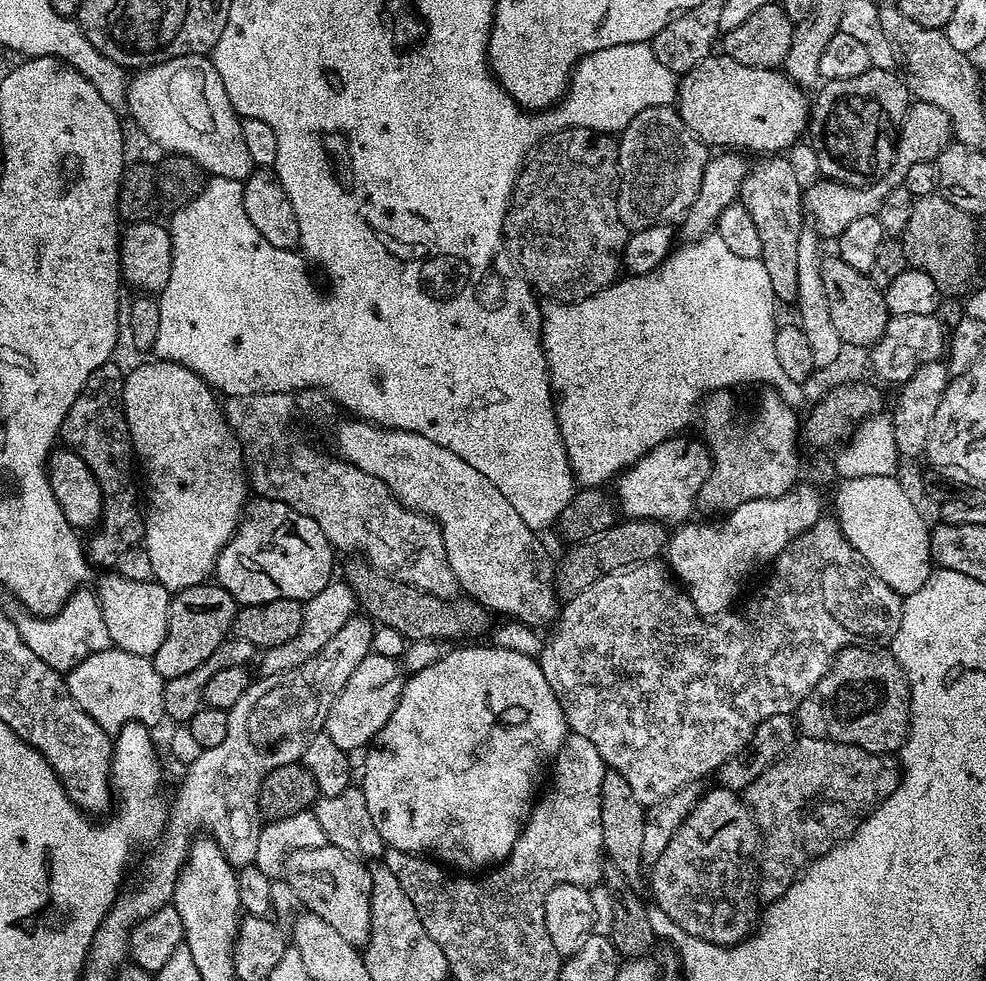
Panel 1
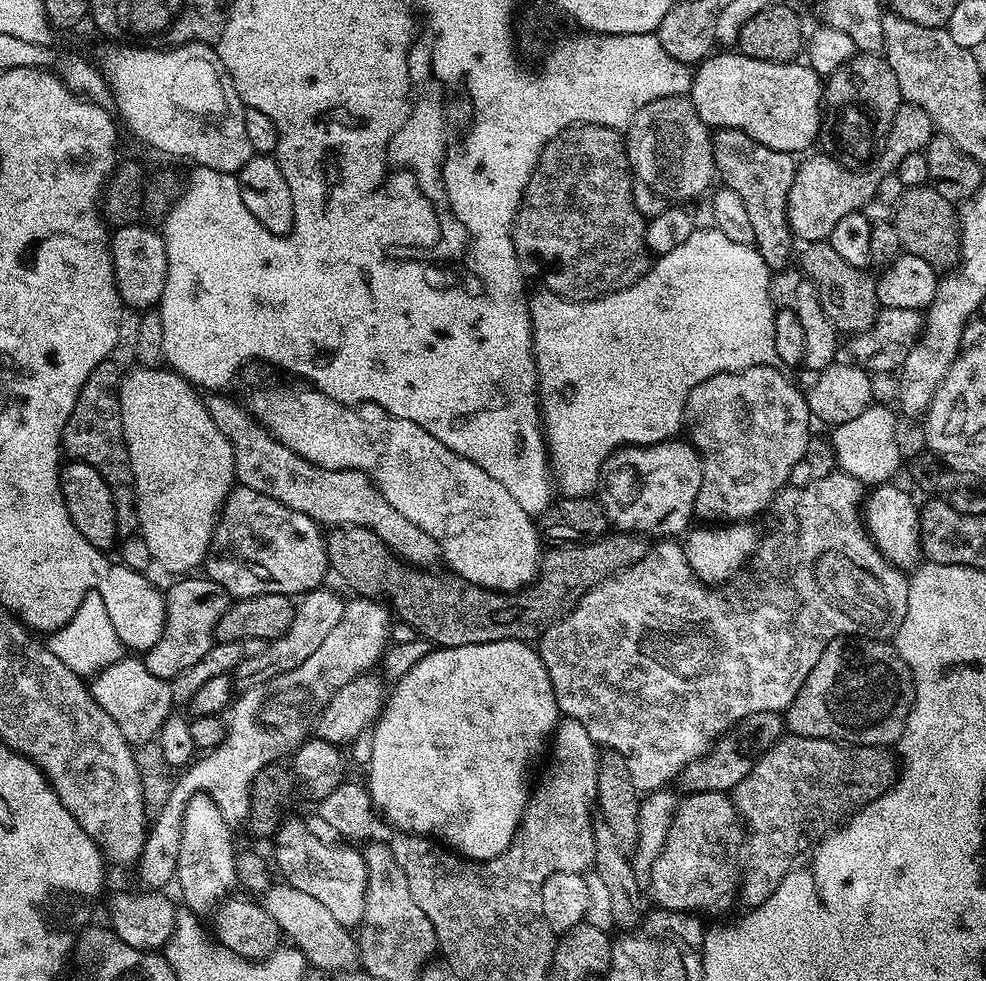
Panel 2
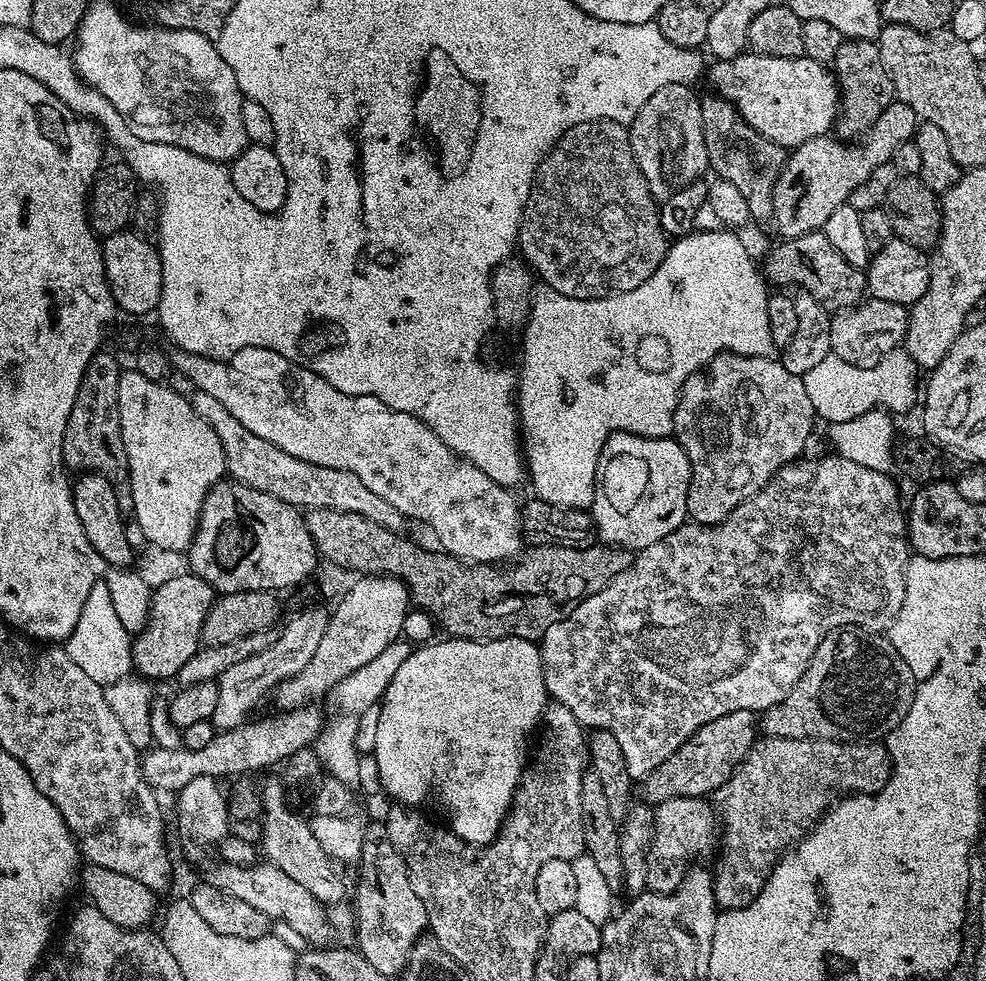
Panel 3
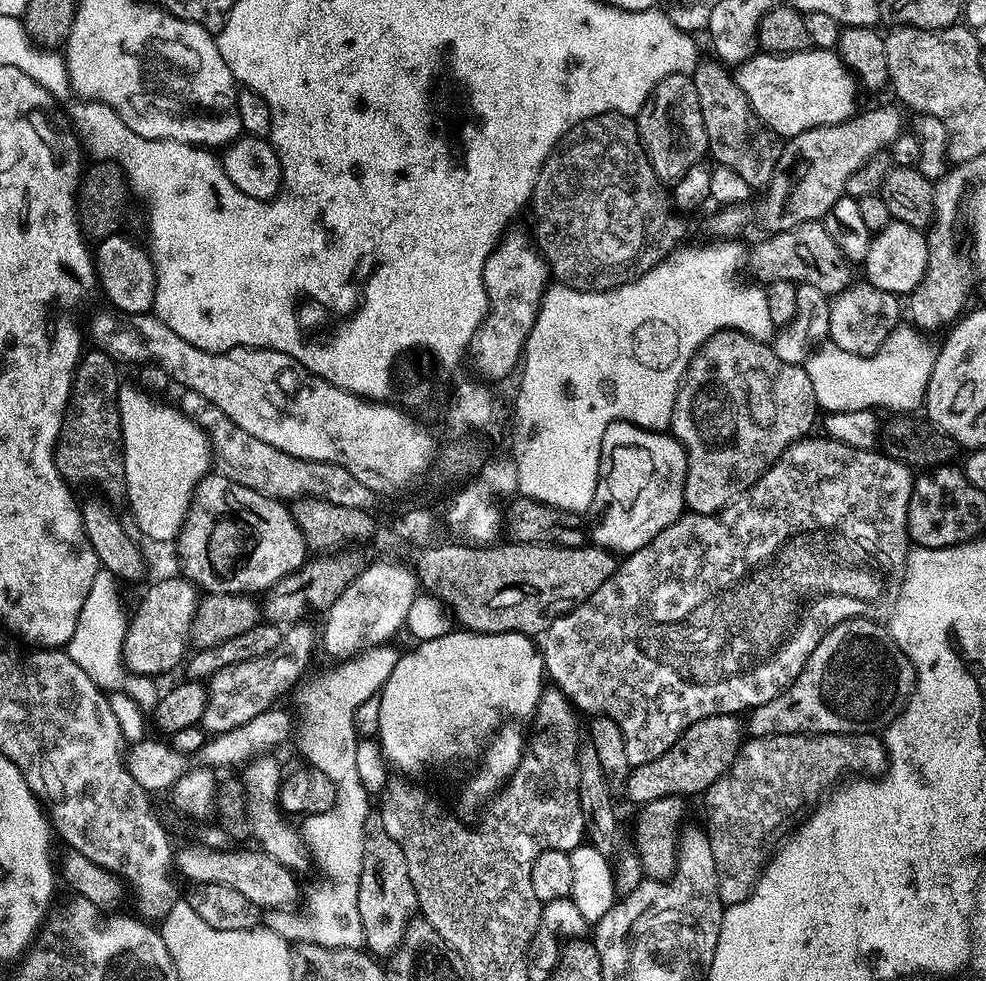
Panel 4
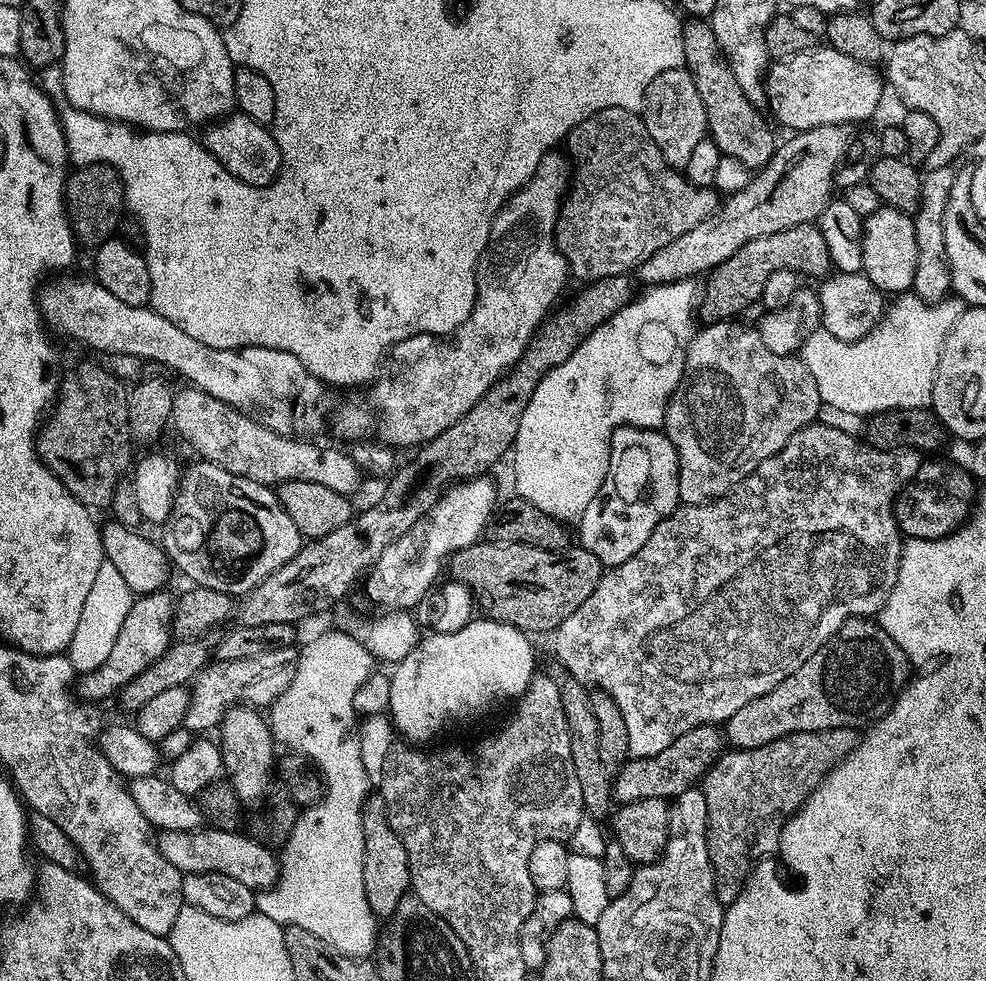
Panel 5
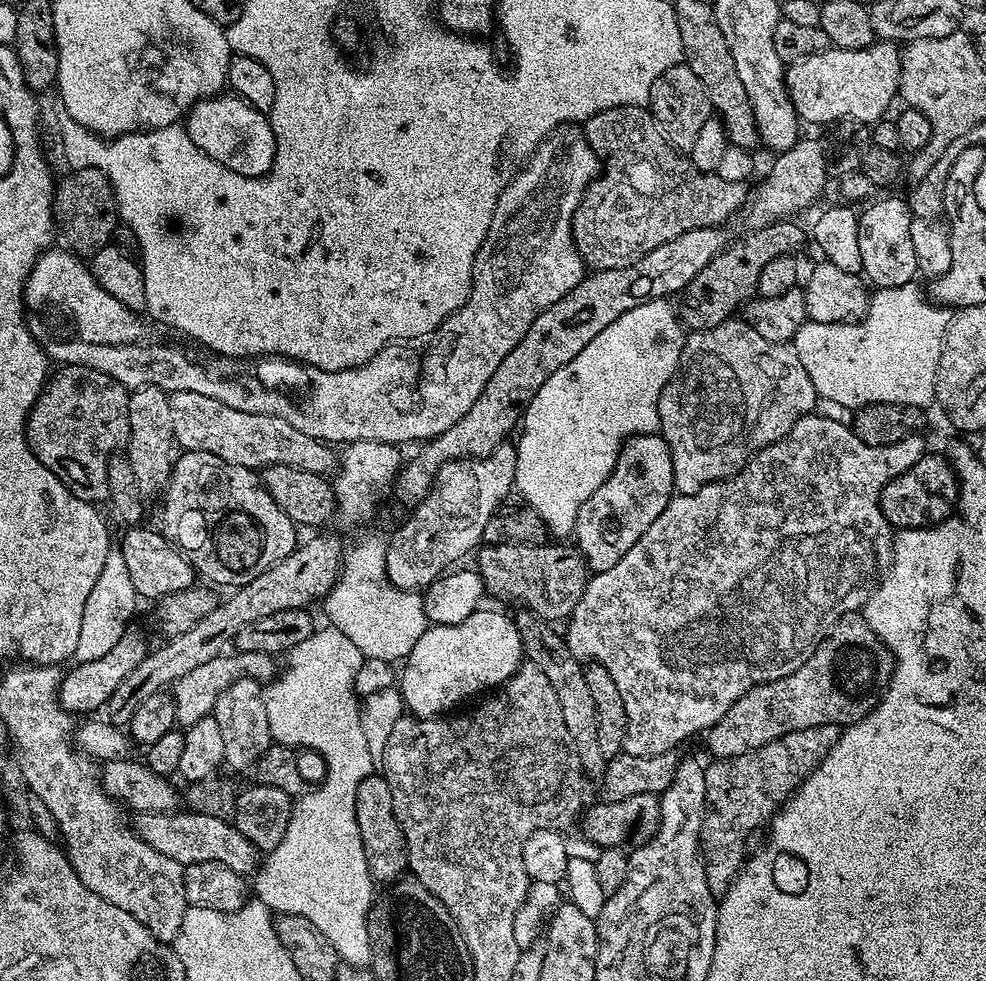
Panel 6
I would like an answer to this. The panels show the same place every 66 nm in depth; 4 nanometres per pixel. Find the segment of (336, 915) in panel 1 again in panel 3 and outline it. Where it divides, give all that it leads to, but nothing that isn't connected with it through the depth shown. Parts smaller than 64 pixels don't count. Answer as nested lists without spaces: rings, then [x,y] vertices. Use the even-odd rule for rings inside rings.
[[[283,779],[268,780],[258,788],[258,803],[260,805],[260,821],[262,822],[262,834],[259,843],[262,852],[266,855],[267,863],[278,866],[289,878],[294,878],[294,882],[306,886],[314,898],[318,898],[326,906],[336,906],[341,903],[344,895],[349,895],[350,884],[344,881],[344,876],[339,872],[337,861],[322,850],[322,846],[314,838],[314,830],[311,823],[303,820],[296,812],[288,809],[288,800],[284,797],[286,784]]]

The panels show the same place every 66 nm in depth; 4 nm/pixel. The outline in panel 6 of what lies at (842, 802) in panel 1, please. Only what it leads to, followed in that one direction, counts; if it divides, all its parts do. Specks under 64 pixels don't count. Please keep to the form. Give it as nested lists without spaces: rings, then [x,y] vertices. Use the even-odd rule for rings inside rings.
[[[841,725],[806,726],[806,730],[794,730],[785,736],[774,738],[774,742],[766,742],[766,746],[758,746],[758,750],[750,750],[746,754],[738,754],[725,760],[713,759],[704,770],[706,778],[706,806],[704,821],[700,831],[700,855],[706,870],[706,882],[713,896],[719,898],[727,894],[730,886],[736,881],[737,874],[747,864],[751,856],[760,851],[768,834],[773,816],[780,811],[790,793],[800,781],[813,772],[832,744],[842,731]]]

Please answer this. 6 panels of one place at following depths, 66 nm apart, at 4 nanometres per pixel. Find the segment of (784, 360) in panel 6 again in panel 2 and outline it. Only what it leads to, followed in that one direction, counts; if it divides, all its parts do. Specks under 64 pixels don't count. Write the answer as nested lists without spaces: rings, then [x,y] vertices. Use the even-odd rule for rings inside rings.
[[[763,364],[762,366],[750,366],[741,372],[719,372],[710,378],[706,378],[706,382],[698,382],[698,386],[694,386],[694,390],[690,390],[690,394],[686,398],[686,406],[684,407],[683,427],[688,428],[686,433],[687,439],[690,441],[696,453],[700,456],[702,462],[702,484],[698,486],[698,498],[696,499],[696,511],[694,513],[697,521],[700,522],[740,522],[751,512],[758,512],[764,509],[776,497],[776,493],[789,483],[788,475],[795,470],[800,464],[800,459],[808,452],[808,431],[814,425],[814,417],[812,411],[808,408],[808,397],[799,387],[790,379],[780,373],[779,367]]]

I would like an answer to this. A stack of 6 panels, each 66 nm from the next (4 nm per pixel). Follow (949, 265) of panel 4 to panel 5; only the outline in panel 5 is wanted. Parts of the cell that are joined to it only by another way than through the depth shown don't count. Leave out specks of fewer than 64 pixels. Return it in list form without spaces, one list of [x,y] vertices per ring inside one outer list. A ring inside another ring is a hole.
[[[946,166],[931,169],[923,177],[920,190],[920,205],[916,209],[913,220],[915,222],[915,241],[918,244],[918,262],[916,263],[915,282],[913,291],[920,299],[928,303],[940,303],[951,291],[952,274],[949,270],[948,255],[945,250],[944,216],[950,198],[950,190],[954,186],[954,168]]]

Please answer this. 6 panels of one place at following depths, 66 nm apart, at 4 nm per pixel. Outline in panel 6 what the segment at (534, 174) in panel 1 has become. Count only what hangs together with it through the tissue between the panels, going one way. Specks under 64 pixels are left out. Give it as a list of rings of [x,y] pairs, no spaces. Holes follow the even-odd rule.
[[[631,104],[630,106],[618,106],[610,110],[602,110],[598,114],[591,116],[589,120],[583,121],[582,131],[584,137],[588,140],[588,145],[592,147],[594,154],[599,158],[602,165],[600,175],[584,192],[582,202],[572,219],[572,241],[576,243],[578,254],[584,259],[584,263],[589,269],[614,270],[618,266],[630,266],[630,262],[638,262],[638,258],[642,258],[642,254],[650,254],[650,250],[655,250],[656,247],[662,246],[662,242],[670,242],[670,238],[678,238],[678,234],[686,234],[686,230],[719,228],[727,225],[727,220],[744,204],[745,185],[738,181],[727,181],[718,176],[716,172],[703,172],[700,170],[688,154],[668,142],[658,122],[647,107]]]

